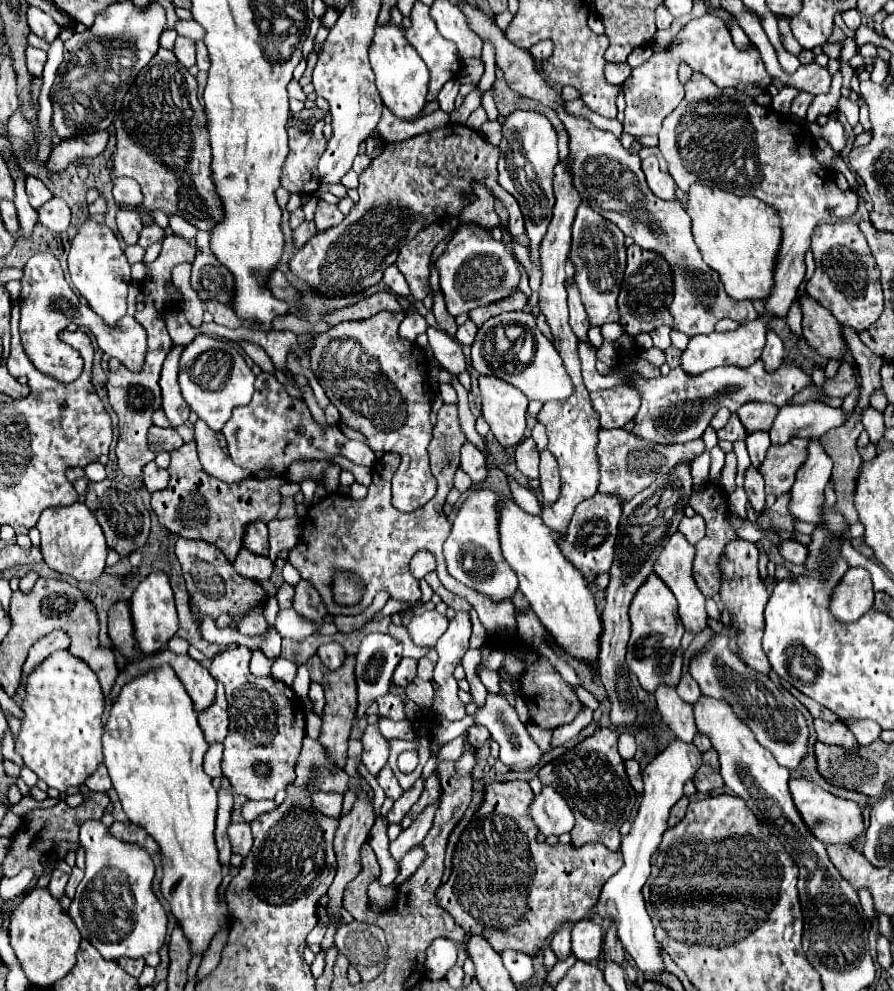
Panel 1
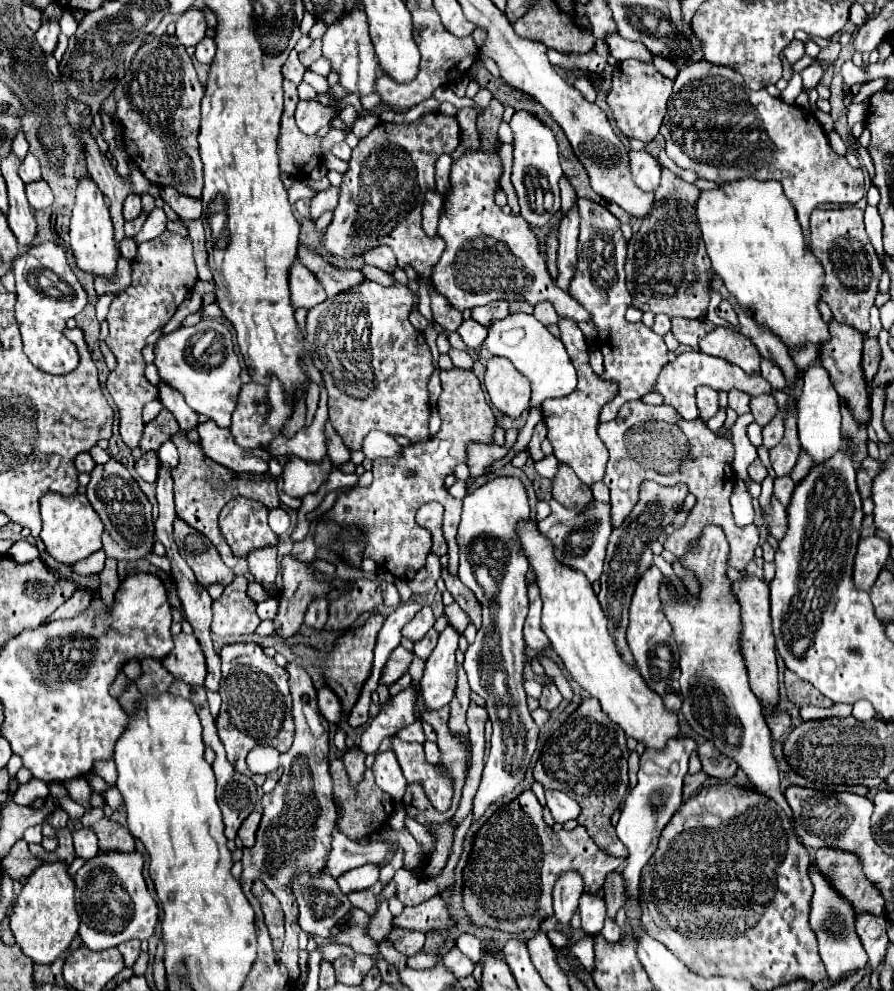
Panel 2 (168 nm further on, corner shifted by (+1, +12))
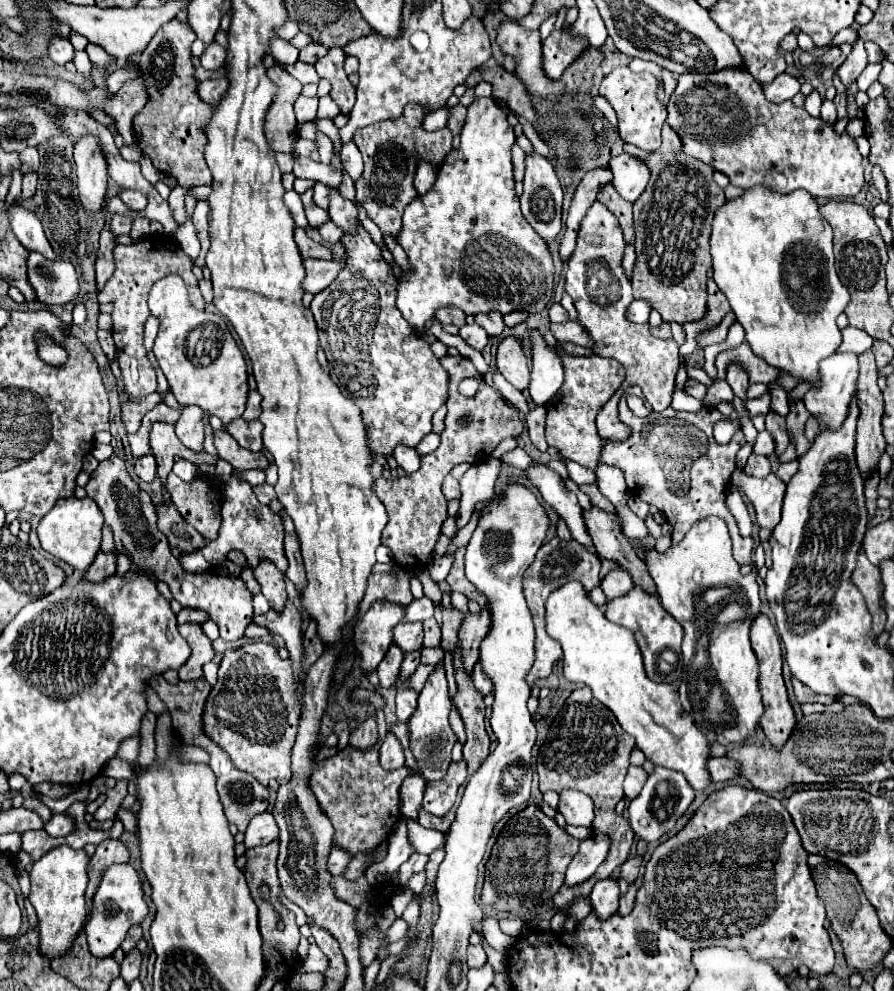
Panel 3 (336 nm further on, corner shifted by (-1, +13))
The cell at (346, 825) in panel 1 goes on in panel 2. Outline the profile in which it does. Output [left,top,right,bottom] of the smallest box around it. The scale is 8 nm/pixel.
[344,747,366,785]

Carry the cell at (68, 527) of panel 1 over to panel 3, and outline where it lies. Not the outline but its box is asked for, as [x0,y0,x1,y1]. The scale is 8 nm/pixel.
[38,496,104,572]

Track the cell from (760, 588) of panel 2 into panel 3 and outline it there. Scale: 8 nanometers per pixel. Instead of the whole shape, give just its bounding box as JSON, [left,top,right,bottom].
[750,614,796,748]

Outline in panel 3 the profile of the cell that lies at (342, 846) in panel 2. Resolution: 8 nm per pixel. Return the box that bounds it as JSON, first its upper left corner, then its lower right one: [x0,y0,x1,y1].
[328,846,350,876]

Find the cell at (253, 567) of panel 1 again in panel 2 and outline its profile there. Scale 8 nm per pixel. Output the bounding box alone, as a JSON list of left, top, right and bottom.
[248,547,278,593]

